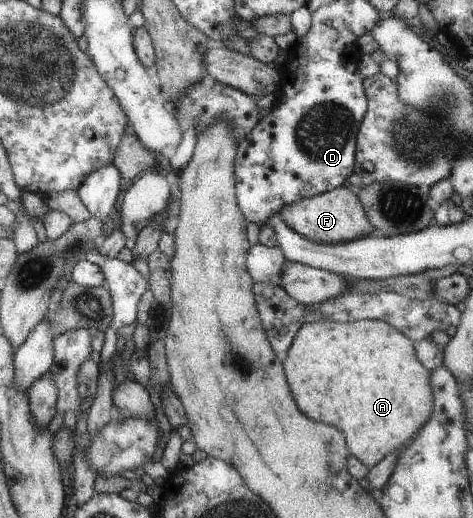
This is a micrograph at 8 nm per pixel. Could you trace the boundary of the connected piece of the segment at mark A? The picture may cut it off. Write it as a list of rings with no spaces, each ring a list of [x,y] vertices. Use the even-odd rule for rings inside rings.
[[[378,320],[308,322],[295,333],[282,363],[282,371],[301,413],[308,419],[339,429],[346,439],[349,455],[369,469],[387,453],[401,449],[430,417],[430,371],[417,360],[413,345],[399,331]]]

